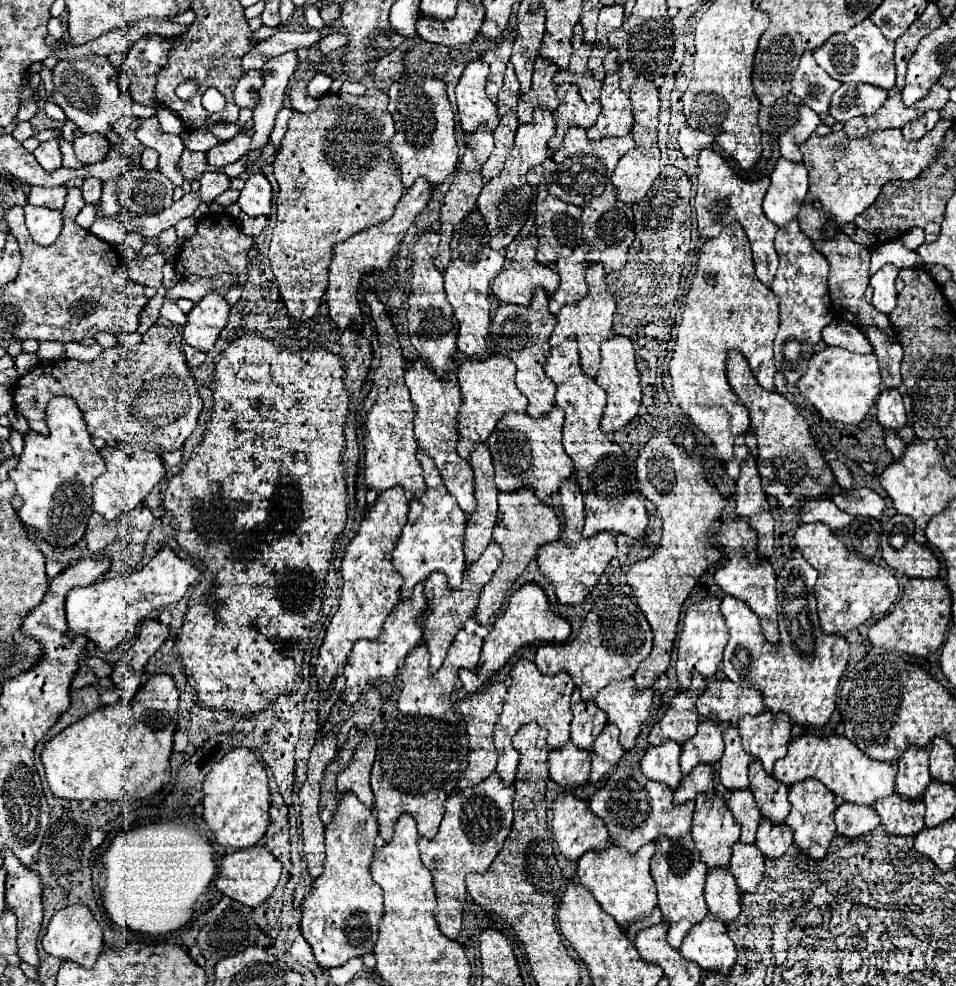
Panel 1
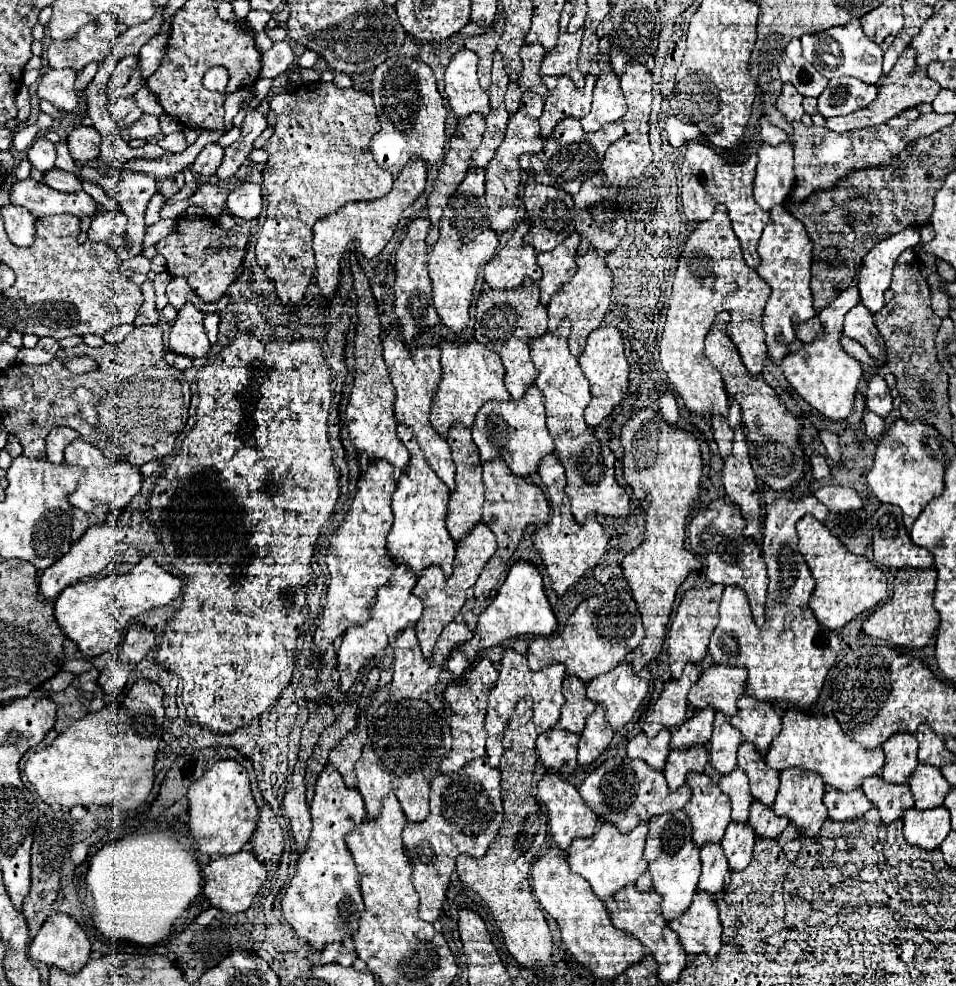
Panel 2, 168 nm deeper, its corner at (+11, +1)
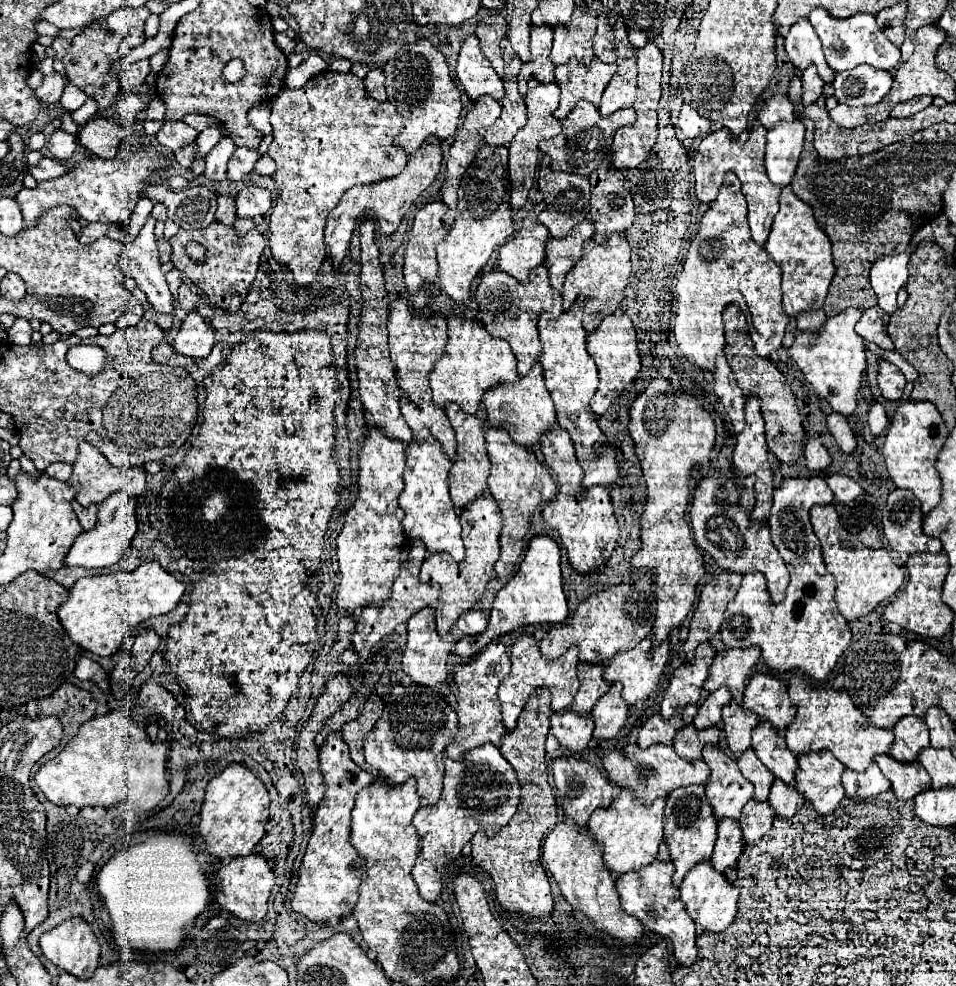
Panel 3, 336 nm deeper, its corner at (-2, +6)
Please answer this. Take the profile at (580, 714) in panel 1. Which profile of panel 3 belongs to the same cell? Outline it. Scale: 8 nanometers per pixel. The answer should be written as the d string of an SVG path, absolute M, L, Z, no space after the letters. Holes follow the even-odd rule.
M579 663L577 677L581 681L581 687L573 701L573 711L577 711L579 715L589 715L593 711L593 705L597 703L597 699L601 699L609 691L611 685L603 679L601 665L591 667L591 665Z

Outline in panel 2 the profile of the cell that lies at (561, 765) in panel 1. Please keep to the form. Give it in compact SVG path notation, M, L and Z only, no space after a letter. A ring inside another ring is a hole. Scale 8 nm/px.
M558 726L540 732L536 740L536 750L544 766L550 766L560 774L570 774L576 770L576 746L578 736L574 736L574 732L562 732Z

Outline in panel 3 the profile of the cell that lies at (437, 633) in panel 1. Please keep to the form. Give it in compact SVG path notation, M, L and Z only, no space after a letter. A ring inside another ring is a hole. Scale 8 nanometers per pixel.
M487 493L479 499L475 499L475 503L469 503L467 509L463 509L463 513L461 513L463 541L465 541L465 549L467 549L465 561L457 563L447 553L431 555L423 561L421 581L429 583L429 585L433 585L433 583L441 585L439 605L435 609L435 621L437 621L437 633L439 635L447 635L451 631L451 627L455 625L455 621L459 619L459 615L469 611L485 593L487 581L493 575L493 565L495 565L499 551L501 551L501 547L499 547L501 523L503 523L501 511L499 511L495 499L491 499L491 495Z

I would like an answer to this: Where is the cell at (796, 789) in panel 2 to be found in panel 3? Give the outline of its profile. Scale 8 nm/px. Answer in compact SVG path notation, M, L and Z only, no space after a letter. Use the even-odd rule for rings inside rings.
M829 751L799 755L797 763L795 791L803 795L819 815L833 813L845 797L841 785L841 775L845 771L843 763Z

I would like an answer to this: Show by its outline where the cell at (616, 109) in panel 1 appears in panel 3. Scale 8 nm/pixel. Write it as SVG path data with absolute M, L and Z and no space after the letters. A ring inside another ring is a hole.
M629 47L619 49L617 57L617 73L607 85L603 99L599 103L599 113L603 117L613 115L623 107L633 107L635 103L635 81L637 81L637 65L635 55Z

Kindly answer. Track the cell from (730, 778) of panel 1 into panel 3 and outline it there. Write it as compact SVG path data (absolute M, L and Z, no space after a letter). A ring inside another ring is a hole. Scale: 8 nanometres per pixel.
M735 699L723 707L723 729L727 737L727 745L735 757L751 747L751 731L759 723L757 715L743 711Z

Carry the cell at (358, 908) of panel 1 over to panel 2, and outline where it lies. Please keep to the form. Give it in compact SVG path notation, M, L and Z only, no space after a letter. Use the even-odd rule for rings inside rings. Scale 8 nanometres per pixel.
M328 766L322 770L322 774L316 780L316 794L310 804L312 812L312 834L308 838L308 844L304 852L298 858L296 874L282 898L282 912L292 930L298 938L304 938L314 948L324 948L332 942L342 942L346 936L352 936L358 930L358 918L364 910L362 894L360 894L360 874L356 870L356 864L352 862L352 856L348 852L348 846L344 842L346 832L350 832L358 822L366 818L364 800L356 788L348 788L340 776L340 772L334 766Z

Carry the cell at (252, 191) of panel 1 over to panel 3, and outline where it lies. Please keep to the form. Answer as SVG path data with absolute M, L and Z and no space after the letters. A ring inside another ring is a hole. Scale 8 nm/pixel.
M247 187L237 195L235 203L239 217L257 219L271 209L271 193L261 187Z

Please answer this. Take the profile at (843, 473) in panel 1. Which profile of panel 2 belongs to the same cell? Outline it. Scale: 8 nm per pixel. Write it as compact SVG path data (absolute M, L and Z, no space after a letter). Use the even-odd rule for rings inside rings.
M820 454L810 456L810 468L812 468L814 478L828 478L830 476L830 468L828 468L824 456L820 456Z

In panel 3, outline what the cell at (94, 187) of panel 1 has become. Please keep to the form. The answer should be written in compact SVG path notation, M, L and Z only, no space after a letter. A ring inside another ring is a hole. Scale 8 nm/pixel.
M43 157L37 167L29 167L29 173L31 173L37 181L61 177L61 175L65 175L67 171L69 171L69 169L67 169L63 163L55 161L55 159L49 159L49 157Z

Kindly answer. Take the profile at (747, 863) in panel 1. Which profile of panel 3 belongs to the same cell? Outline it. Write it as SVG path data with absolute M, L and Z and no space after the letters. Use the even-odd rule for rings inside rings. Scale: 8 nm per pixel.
M751 799L743 807L739 825L741 825L743 841L747 843L747 847L761 841L761 837L771 829L773 819L775 819L775 811L771 811L769 803L755 803L755 799Z

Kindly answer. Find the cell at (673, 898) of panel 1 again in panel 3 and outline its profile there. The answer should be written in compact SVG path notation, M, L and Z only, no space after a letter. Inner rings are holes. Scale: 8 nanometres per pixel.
M695 785L695 787L675 789L667 797L663 825L665 825L665 843L669 847L671 861L675 865L673 883L679 885L683 881L683 877L697 863L709 861L713 857L713 847L715 847L715 839L717 839L717 823L715 823L715 817L711 815L711 807L705 797L705 787Z

